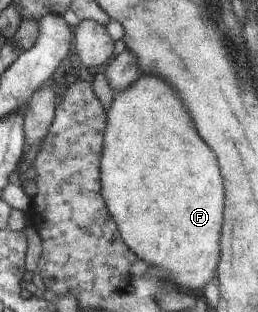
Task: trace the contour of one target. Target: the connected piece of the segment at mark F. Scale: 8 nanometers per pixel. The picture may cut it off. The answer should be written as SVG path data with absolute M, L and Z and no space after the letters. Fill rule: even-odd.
M140 75L140 79L135 81L131 87L127 87L127 91L123 89L121 93L116 93L116 97L107 112L107 129L104 133L104 151L103 158L100 163L100 181L103 183L103 195L105 204L109 203L109 213L113 215L113 219L117 219L117 227L121 227L121 237L125 239L125 243L129 243L129 247L133 252L137 251L137 255L141 255L141 259L151 261L155 267L165 269L169 275L163 277L175 281L181 287L187 287L191 291L195 289L203 289L207 281L213 279L215 269L217 269L217 261L221 259L221 231L223 231L223 217L225 217L225 183L223 177L219 173L219 165L217 165L217 157L213 153L213 149L209 149L209 145L197 135L191 115L187 113L183 99L179 97L179 93L161 77L157 75Z

